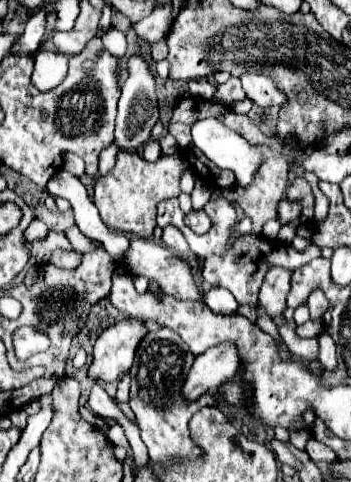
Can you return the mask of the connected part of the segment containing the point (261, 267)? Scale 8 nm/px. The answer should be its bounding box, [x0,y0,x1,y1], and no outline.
[158,197,320,307]

